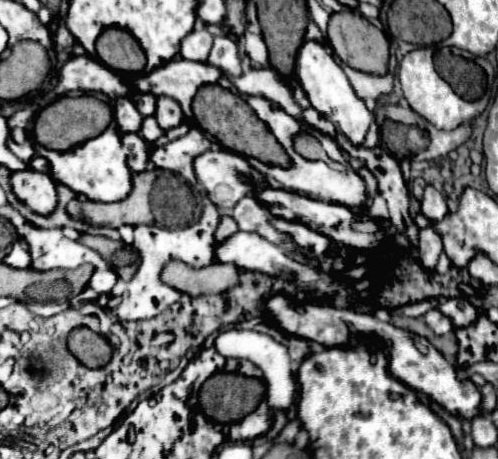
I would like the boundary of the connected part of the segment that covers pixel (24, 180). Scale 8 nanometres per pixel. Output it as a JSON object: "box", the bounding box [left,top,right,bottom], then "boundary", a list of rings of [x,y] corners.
{"box":[12,169,58,215],"boundary":[[[34,169],[12,173],[12,189],[16,197],[38,215],[52,215],[58,205],[56,183],[48,173]]]}

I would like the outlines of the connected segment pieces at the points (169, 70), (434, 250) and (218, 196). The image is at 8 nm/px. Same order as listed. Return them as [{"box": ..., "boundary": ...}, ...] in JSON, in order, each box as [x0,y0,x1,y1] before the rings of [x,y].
[{"box":[128,57,234,119],"boundary":[[[176,57],[174,61],[170,61],[170,65],[162,65],[162,69],[154,69],[154,71],[150,71],[150,73],[146,73],[146,75],[128,77],[128,81],[130,81],[132,87],[136,87],[136,89],[142,91],[142,93],[152,93],[152,95],[156,95],[156,97],[166,95],[166,97],[176,99],[188,119],[192,117],[190,103],[192,103],[192,97],[196,95],[198,87],[202,87],[202,85],[206,85],[206,83],[218,83],[218,85],[222,85],[222,87],[226,87],[226,89],[234,89],[232,81],[226,77],[226,73],[224,73],[222,69],[218,69],[218,67],[210,65],[210,63],[186,61],[186,59],[182,59],[182,57]]]},{"box":[418,225,442,269],"boundary":[[[428,225],[424,229],[420,229],[420,243],[418,243],[418,257],[420,257],[420,263],[426,267],[426,269],[434,269],[436,267],[436,261],[438,261],[438,255],[442,253],[442,237],[438,235],[438,231]]]},{"box":[194,149,268,213],"boundary":[[[218,149],[218,151],[206,151],[202,155],[198,155],[194,159],[194,171],[198,181],[204,185],[204,189],[208,191],[208,197],[218,205],[218,209],[222,213],[230,213],[230,209],[246,195],[256,193],[262,187],[268,187],[266,177],[256,171],[254,167],[250,167],[250,163],[246,161],[246,157],[232,153],[228,149]]]}]

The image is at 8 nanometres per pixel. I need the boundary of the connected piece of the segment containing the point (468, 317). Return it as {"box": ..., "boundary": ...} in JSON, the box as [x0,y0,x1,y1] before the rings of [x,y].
{"box":[438,299,478,327],"boundary":[[[442,299],[438,309],[442,313],[446,313],[446,317],[450,317],[456,327],[474,325],[476,319],[478,319],[476,307],[470,301],[466,301],[466,299],[458,299],[458,301],[454,301],[454,299]]]}

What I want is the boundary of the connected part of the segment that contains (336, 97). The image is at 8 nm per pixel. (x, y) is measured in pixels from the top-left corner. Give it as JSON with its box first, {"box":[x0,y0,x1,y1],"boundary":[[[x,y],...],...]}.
{"box":[296,41,372,145],"boundary":[[[304,41],[296,57],[296,75],[312,103],[312,107],[322,113],[328,121],[332,121],[340,133],[344,133],[354,145],[362,145],[366,131],[372,123],[372,113],[366,109],[364,101],[358,101],[346,73],[334,61],[330,51],[318,41]]]}

